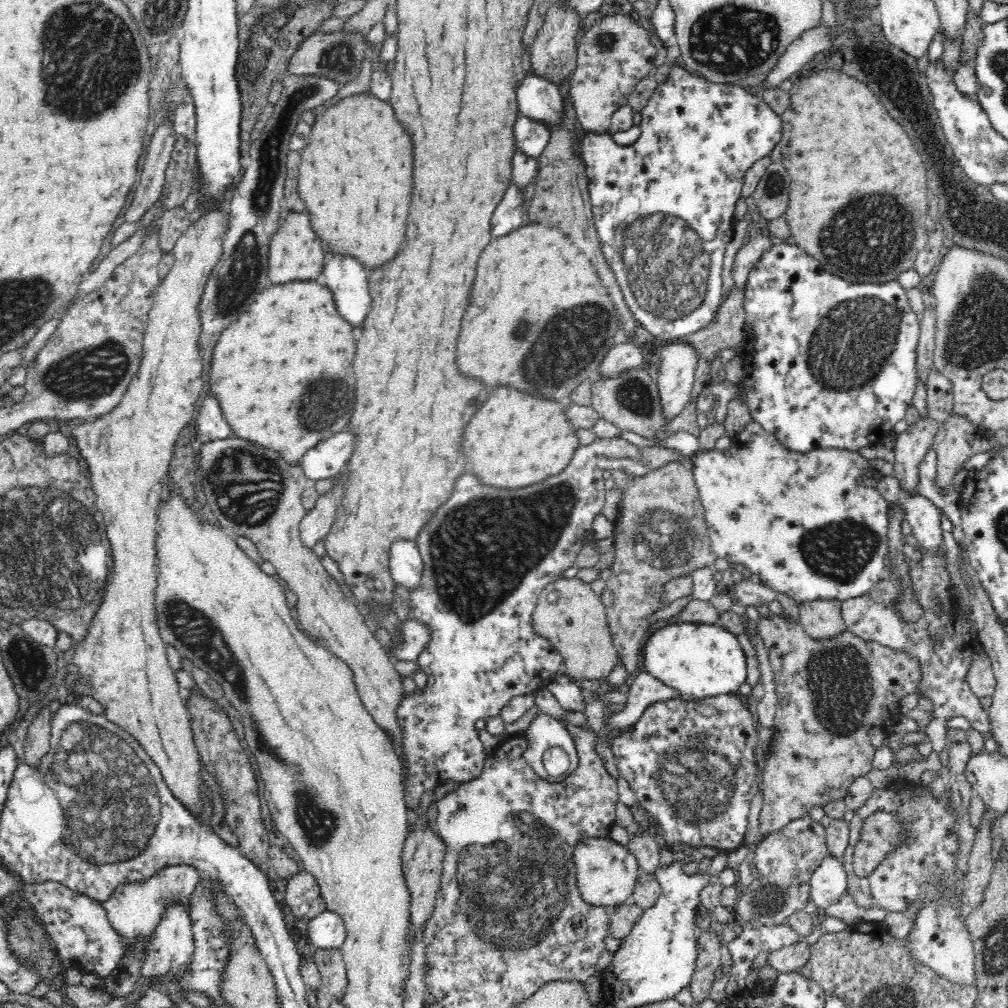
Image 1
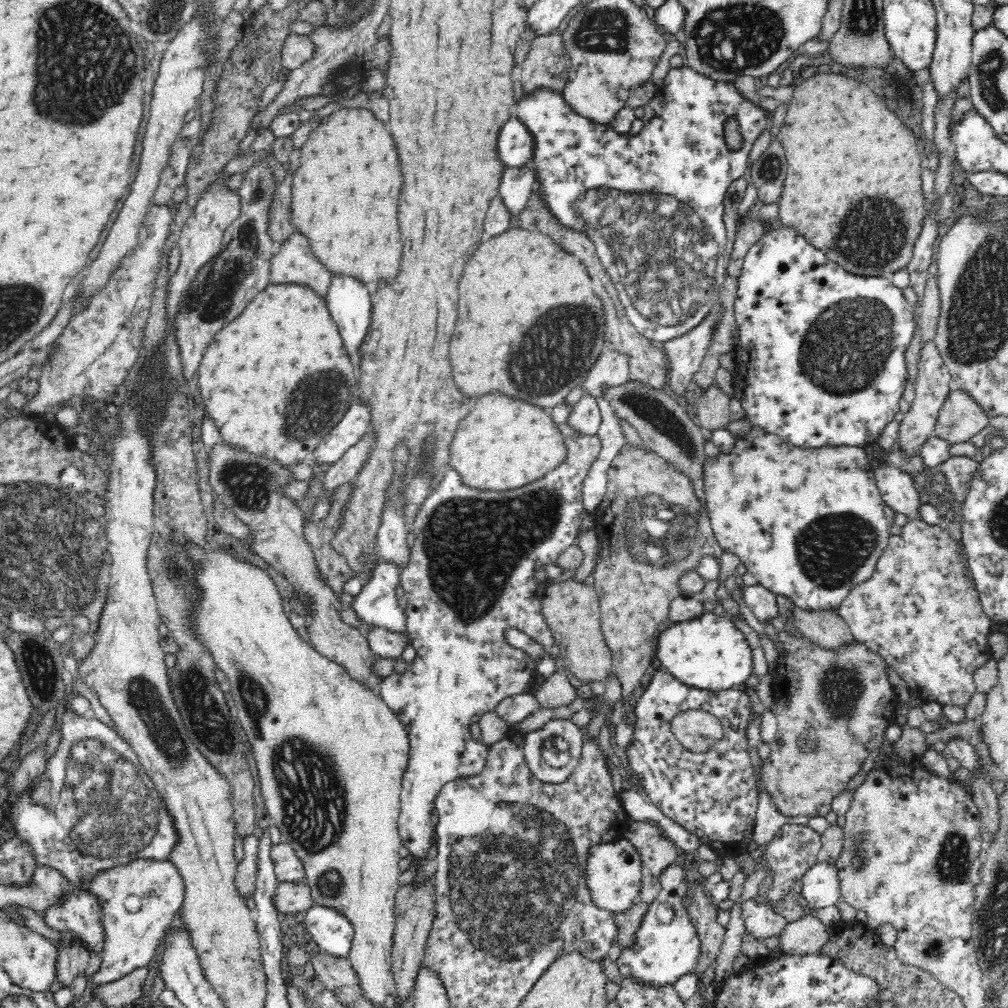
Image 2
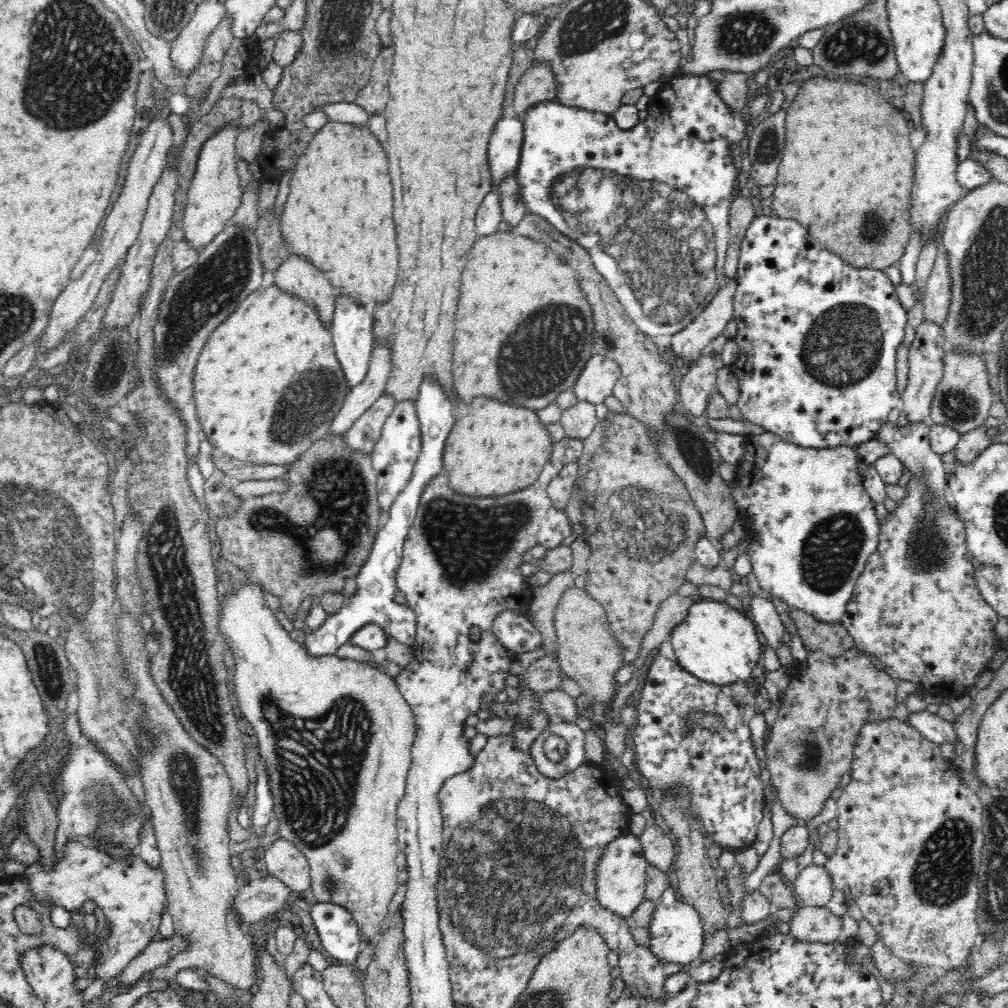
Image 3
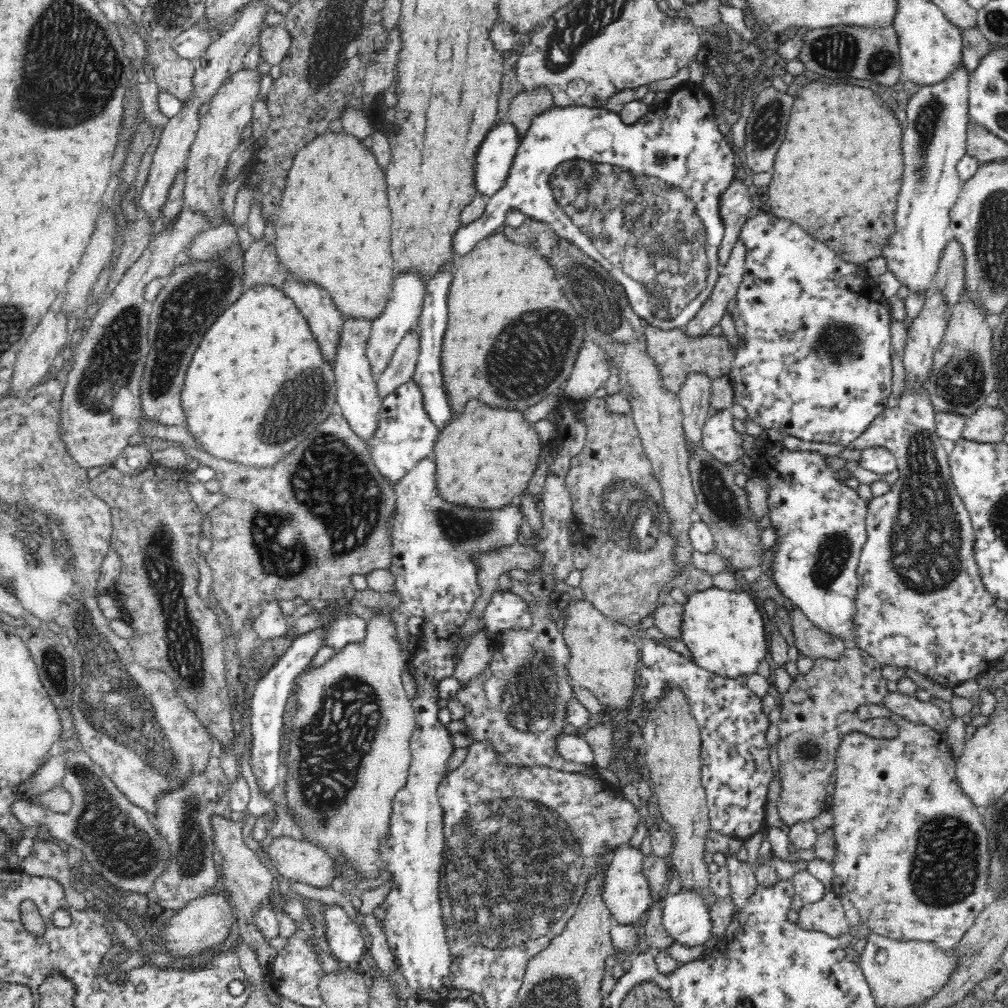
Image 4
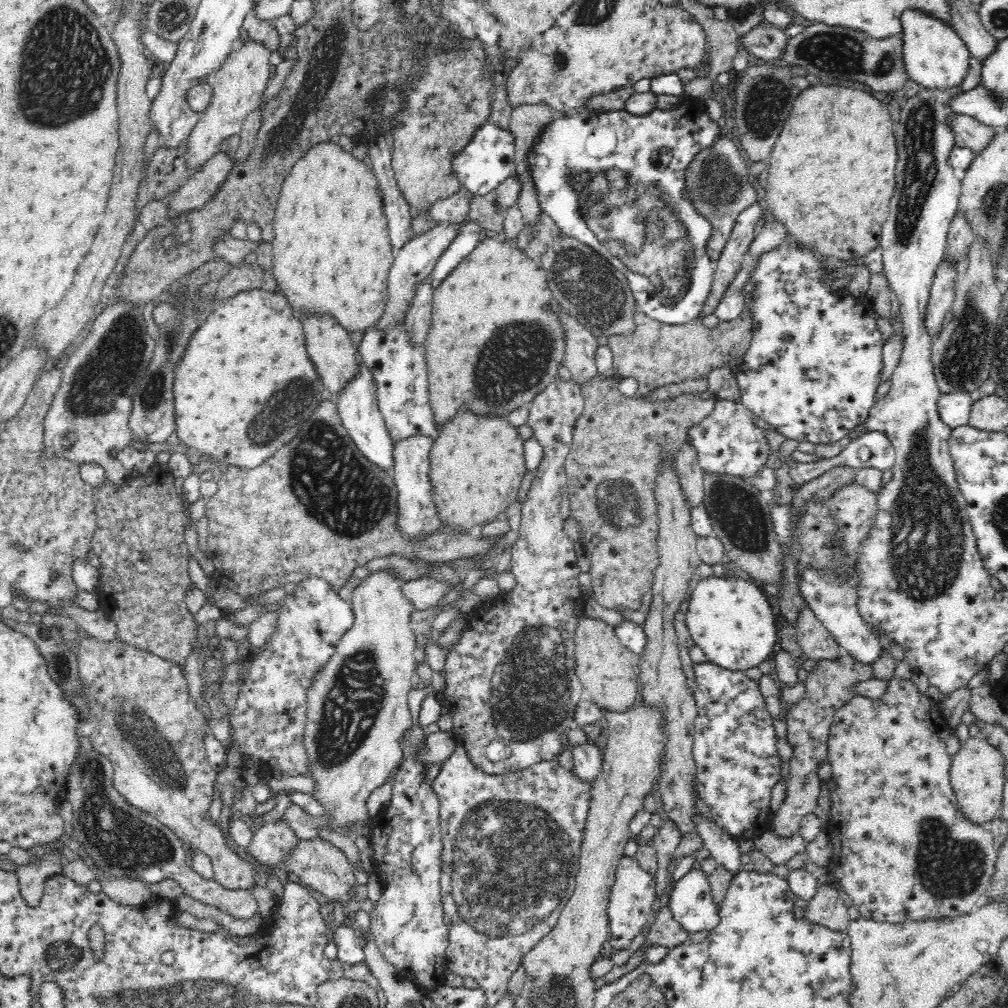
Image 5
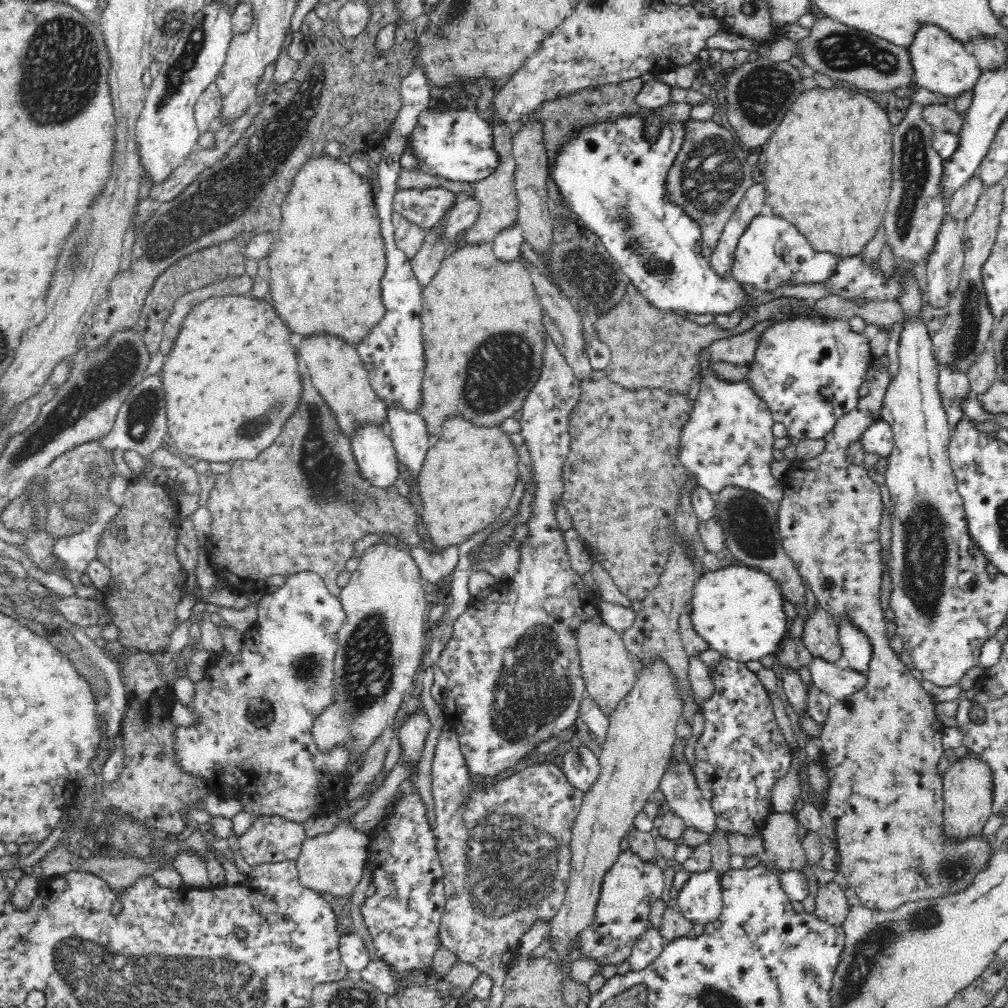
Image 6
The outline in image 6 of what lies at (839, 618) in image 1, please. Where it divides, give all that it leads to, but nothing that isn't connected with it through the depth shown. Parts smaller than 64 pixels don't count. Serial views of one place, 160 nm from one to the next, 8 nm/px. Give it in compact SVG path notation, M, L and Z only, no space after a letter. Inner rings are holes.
M817 606L808 616L800 640L814 657L822 657L834 663L843 655L839 622L822 607Z

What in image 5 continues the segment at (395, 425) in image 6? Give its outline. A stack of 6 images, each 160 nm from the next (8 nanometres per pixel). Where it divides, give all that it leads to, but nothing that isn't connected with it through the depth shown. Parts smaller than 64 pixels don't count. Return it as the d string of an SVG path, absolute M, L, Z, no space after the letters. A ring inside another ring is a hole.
M418 433L396 439L394 443L392 475L398 489L398 525L410 536L438 529L443 530L437 508L432 502L432 486L429 481L429 452L434 441L435 438L432 436Z

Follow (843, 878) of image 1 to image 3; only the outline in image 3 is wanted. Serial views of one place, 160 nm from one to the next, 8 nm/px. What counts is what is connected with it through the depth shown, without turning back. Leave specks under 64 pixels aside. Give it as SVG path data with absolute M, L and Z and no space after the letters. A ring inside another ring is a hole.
M811 863L794 878L794 892L804 906L826 906L832 898L833 882L823 866Z

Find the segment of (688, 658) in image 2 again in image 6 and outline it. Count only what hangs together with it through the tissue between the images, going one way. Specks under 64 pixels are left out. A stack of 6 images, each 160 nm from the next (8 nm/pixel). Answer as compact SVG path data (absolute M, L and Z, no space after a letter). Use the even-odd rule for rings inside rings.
M730 564L714 572L706 572L693 586L692 614L694 629L710 643L710 648L717 650L723 658L743 661L760 660L780 648L782 638L786 636L788 616L784 612L784 593L780 582L759 568L739 564Z

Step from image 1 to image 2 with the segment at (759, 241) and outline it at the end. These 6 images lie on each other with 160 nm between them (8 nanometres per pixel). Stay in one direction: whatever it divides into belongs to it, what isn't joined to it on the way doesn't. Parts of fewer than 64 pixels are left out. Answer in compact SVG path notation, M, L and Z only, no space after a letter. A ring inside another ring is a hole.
M744 217L742 219L742 226L735 236L734 245L729 247L727 255L730 257L728 268L726 270L727 276L738 278L740 274L744 255L748 249L754 244L765 230L765 223L760 223L760 220L754 218Z

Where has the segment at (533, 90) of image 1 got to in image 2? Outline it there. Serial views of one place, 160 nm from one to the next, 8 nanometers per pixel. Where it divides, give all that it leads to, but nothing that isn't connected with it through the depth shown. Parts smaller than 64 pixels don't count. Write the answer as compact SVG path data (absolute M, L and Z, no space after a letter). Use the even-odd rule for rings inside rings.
M687 65L670 69L663 82L664 84L658 86L654 98L645 107L645 124L638 134L630 134L630 132L619 133L610 124L595 123L592 119L586 118L572 110L561 93L554 93L546 89L538 90L532 95L523 96L513 109L514 114L526 125L529 134L533 138L532 158L529 162L533 169L533 192L536 192L543 199L545 206L553 218L557 220L558 224L562 224L566 228L580 226L581 230L586 232L591 238L604 270L608 272L608 276L612 278L612 282L614 282L614 286L618 290L618 299L622 302L622 307L625 308L626 316L633 328L640 333L640 336L657 341L666 341L690 332L717 305L719 292L722 286L724 286L727 276L726 270L730 260L730 257L727 255L729 246L726 244L728 238L726 237L726 226L724 225L724 203L722 201L724 196L726 196L726 192L728 192L729 185L734 180L742 176L748 177L748 155L758 136L766 128L770 128L771 117L771 114L766 110L744 98L734 83L708 78ZM730 117L736 118L738 126L742 131L743 145L738 150L728 148L724 138L724 124Z

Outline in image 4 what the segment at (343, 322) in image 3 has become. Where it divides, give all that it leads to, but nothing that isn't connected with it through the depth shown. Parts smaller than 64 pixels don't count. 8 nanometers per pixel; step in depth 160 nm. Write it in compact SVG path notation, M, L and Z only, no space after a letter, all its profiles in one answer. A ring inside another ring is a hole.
M345 319L342 334L340 334L337 360L333 366L336 383L335 402L340 405L343 417L350 430L366 442L369 448L370 441L379 430L383 402L367 354L367 340L369 339L371 326L372 322L368 320Z

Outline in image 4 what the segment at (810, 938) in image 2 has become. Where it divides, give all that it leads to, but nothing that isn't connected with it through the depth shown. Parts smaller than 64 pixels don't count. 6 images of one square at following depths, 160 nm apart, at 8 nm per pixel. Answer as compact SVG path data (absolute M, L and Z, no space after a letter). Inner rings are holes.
M834 888L826 892L820 900L810 904L804 903L797 922L801 927L820 930L833 937L850 932L851 925L846 919L840 899L841 896Z

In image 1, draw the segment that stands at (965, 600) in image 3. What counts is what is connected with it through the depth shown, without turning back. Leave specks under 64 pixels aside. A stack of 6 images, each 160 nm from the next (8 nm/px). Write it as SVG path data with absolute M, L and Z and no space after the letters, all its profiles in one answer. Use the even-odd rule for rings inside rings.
M918 543L913 548L918 550L920 560L903 556L904 567L908 569L908 584L903 584L903 573L893 566L888 554L884 576L867 593L841 601L841 615L847 630L858 638L903 652L917 662L920 671L917 693L934 706L934 718L926 723L923 732L930 738L933 750L944 754L948 731L945 724L956 716L964 716L971 728L982 734L990 732L987 712L967 681L972 661L976 655L984 653L984 647L978 638L976 621L964 608L960 588L947 570L945 546L929 549ZM908 591L921 608L920 616L913 621L903 616L899 608L899 604L907 599Z

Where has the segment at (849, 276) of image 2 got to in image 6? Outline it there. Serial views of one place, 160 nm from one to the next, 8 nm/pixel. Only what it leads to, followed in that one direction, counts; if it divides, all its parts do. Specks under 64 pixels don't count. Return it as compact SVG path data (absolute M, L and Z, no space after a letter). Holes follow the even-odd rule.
M806 309L786 315L779 313L774 317L775 324L760 338L754 361L748 364L750 370L746 372L750 382L754 383L756 392L771 408L774 423L785 425L788 437L800 441L823 439L840 416L855 408L860 398L858 392L867 384L865 371L868 370L869 360L873 359L870 348L871 334L868 331L863 334L854 332L848 324L848 319L808 318L804 317L804 312Z

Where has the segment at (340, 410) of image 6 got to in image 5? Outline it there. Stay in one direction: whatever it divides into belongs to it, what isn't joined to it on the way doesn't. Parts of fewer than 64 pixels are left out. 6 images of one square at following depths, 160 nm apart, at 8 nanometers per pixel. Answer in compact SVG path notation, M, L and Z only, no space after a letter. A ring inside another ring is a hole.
M330 317L316 318L316 320L308 318L302 324L304 324L302 328L304 328L304 338L306 338L308 358L318 372L318 378L326 390L326 395L336 400L344 392L344 388L360 376L360 359L357 347L349 332Z

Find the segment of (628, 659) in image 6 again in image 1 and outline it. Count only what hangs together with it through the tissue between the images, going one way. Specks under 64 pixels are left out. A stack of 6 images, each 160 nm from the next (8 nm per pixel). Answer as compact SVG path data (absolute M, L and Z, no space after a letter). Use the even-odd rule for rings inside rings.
M564 577L551 582L539 594L532 617L538 632L548 637L562 655L565 672L573 680L602 681L619 662L609 635L603 602L592 591L590 583Z

